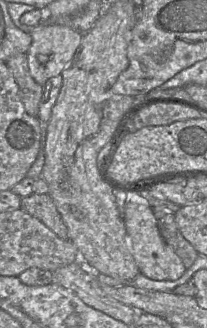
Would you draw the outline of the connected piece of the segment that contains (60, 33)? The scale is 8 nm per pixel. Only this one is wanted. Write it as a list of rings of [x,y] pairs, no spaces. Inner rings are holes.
[[[40,23],[31,29],[32,43],[26,53],[28,68],[33,79],[44,85],[50,78],[61,75],[81,44],[83,34],[67,25]]]

